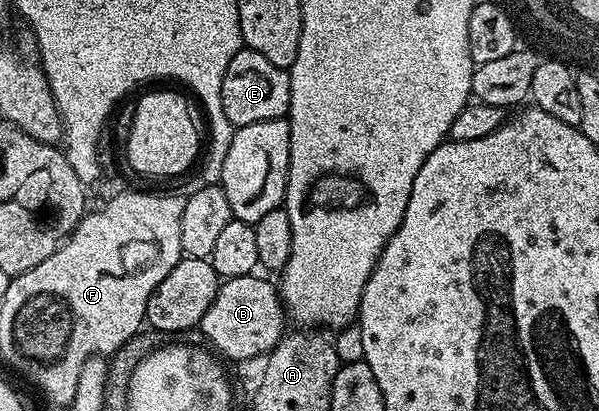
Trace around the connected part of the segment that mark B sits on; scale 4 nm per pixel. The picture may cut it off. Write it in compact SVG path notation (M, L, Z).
M252 273L225 279L216 292L216 300L212 300L208 312L204 312L200 333L223 359L232 358L238 363L246 358L268 355L284 337L288 315L279 287L275 283L273 286L266 278L258 277L257 273Z

